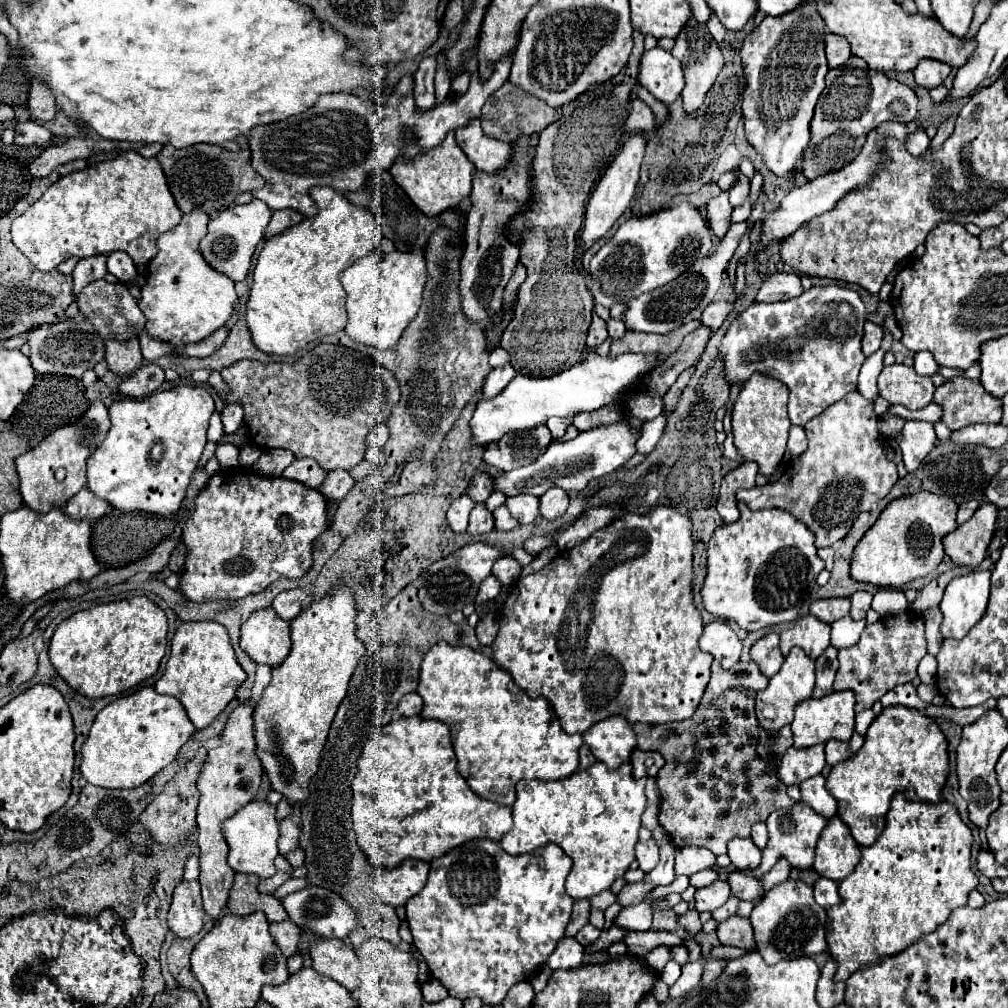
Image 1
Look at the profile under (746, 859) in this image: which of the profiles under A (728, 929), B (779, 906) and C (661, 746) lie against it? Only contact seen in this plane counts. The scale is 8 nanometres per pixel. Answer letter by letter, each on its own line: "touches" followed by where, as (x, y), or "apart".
A: apart
B: apart
C: touches (734, 838)

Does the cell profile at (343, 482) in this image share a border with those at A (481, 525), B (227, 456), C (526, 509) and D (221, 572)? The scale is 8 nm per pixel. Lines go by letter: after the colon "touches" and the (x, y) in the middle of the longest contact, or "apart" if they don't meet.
A: apart
B: apart
C: apart
D: touches (322, 495)

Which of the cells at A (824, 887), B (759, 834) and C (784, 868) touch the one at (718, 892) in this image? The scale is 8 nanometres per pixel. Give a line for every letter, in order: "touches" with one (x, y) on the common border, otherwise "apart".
A: apart
B: apart
C: apart

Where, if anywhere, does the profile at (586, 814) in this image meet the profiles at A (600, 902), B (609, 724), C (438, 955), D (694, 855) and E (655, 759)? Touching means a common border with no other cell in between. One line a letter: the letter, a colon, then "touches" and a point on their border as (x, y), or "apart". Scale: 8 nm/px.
A: touches (598, 893)
B: touches (611, 768)
C: touches (568, 873)
D: apart
E: touches (632, 773)

